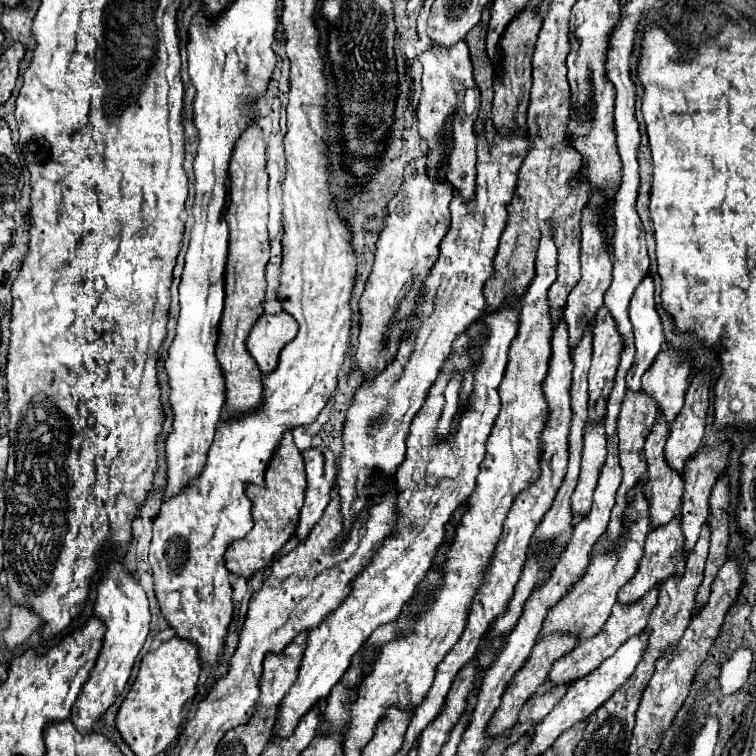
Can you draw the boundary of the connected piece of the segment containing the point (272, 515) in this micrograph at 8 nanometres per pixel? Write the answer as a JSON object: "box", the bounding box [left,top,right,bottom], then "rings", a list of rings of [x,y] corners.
{"box":[226,432,306,580],"rings":[[[290,432],[284,434],[274,458],[268,464],[266,486],[250,484],[246,488],[246,494],[252,500],[254,528],[250,530],[248,536],[244,536],[242,540],[236,540],[236,544],[228,548],[226,568],[228,572],[250,580],[274,562],[274,554],[278,554],[282,546],[294,536],[296,524],[300,518],[300,508],[302,508],[304,494],[306,494],[306,472],[304,472],[302,454],[296,448]]]}

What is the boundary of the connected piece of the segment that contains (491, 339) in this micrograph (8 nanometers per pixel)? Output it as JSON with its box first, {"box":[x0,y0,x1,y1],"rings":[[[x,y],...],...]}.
{"box":[274,300,520,738],"rings":[[[510,300],[510,304],[498,312],[492,312],[484,318],[490,328],[490,336],[484,340],[476,340],[478,350],[482,352],[482,360],[474,368],[474,392],[470,396],[470,404],[460,418],[458,434],[448,434],[444,440],[436,440],[436,424],[440,420],[440,412],[444,406],[444,388],[458,368],[464,372],[470,368],[470,338],[464,334],[458,336],[454,348],[442,366],[436,382],[432,384],[428,398],[420,412],[416,414],[410,434],[406,438],[406,460],[400,464],[396,472],[396,524],[392,534],[384,540],[384,544],[376,550],[370,564],[352,580],[350,594],[346,600],[330,612],[328,618],[322,620],[318,628],[308,630],[304,658],[298,670],[298,678],[290,692],[280,702],[274,736],[288,738],[292,736],[300,718],[314,708],[320,700],[326,700],[330,690],[342,680],[344,672],[350,666],[352,656],[366,644],[370,634],[388,622],[394,622],[402,608],[416,594],[418,584],[424,580],[426,572],[432,566],[432,560],[446,540],[446,526],[452,520],[452,514],[460,508],[462,502],[472,494],[476,486],[476,476],[480,470],[480,462],[486,454],[486,440],[492,424],[500,412],[500,396],[498,386],[504,378],[504,368],[508,364],[508,348],[516,336],[520,316],[520,300]]]}

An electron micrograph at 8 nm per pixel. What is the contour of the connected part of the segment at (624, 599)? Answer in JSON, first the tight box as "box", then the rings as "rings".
{"box":[618,518,686,606],"rings":[[[678,518],[672,520],[666,526],[660,526],[656,530],[650,530],[650,534],[646,538],[646,546],[644,546],[644,556],[638,562],[638,570],[632,576],[632,580],[628,584],[624,584],[624,588],[620,588],[620,592],[618,592],[618,604],[622,604],[622,606],[634,604],[646,592],[650,592],[658,584],[666,582],[670,576],[684,574],[684,562],[686,562],[686,556],[684,556],[684,536],[682,536],[680,520]]]}

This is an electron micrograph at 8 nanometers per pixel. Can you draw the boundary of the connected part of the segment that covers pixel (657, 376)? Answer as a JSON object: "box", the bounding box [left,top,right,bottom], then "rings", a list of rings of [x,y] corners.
{"box":[642,348,690,424],"rings":[[[666,348],[666,352],[660,352],[656,356],[656,362],[642,376],[642,392],[658,404],[658,410],[668,424],[676,420],[678,412],[684,406],[688,376],[690,362],[678,358],[678,354],[670,348]]]}

